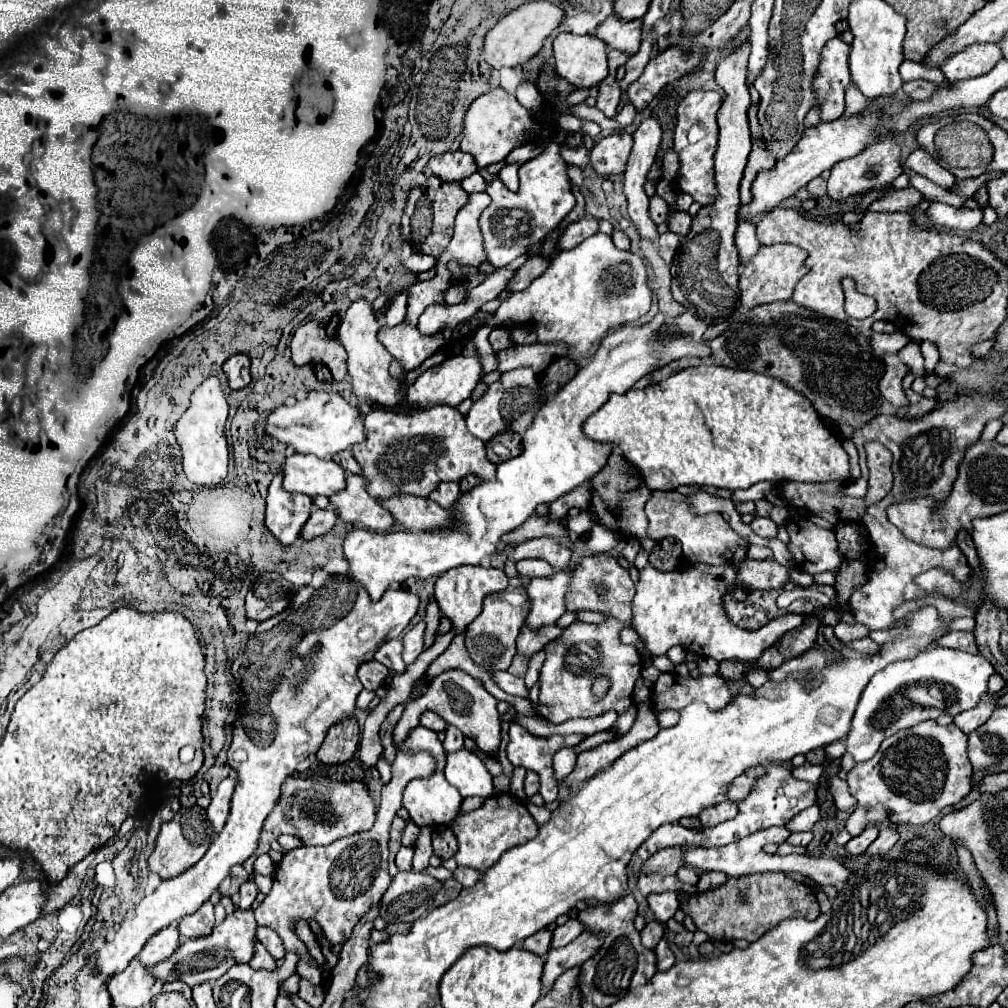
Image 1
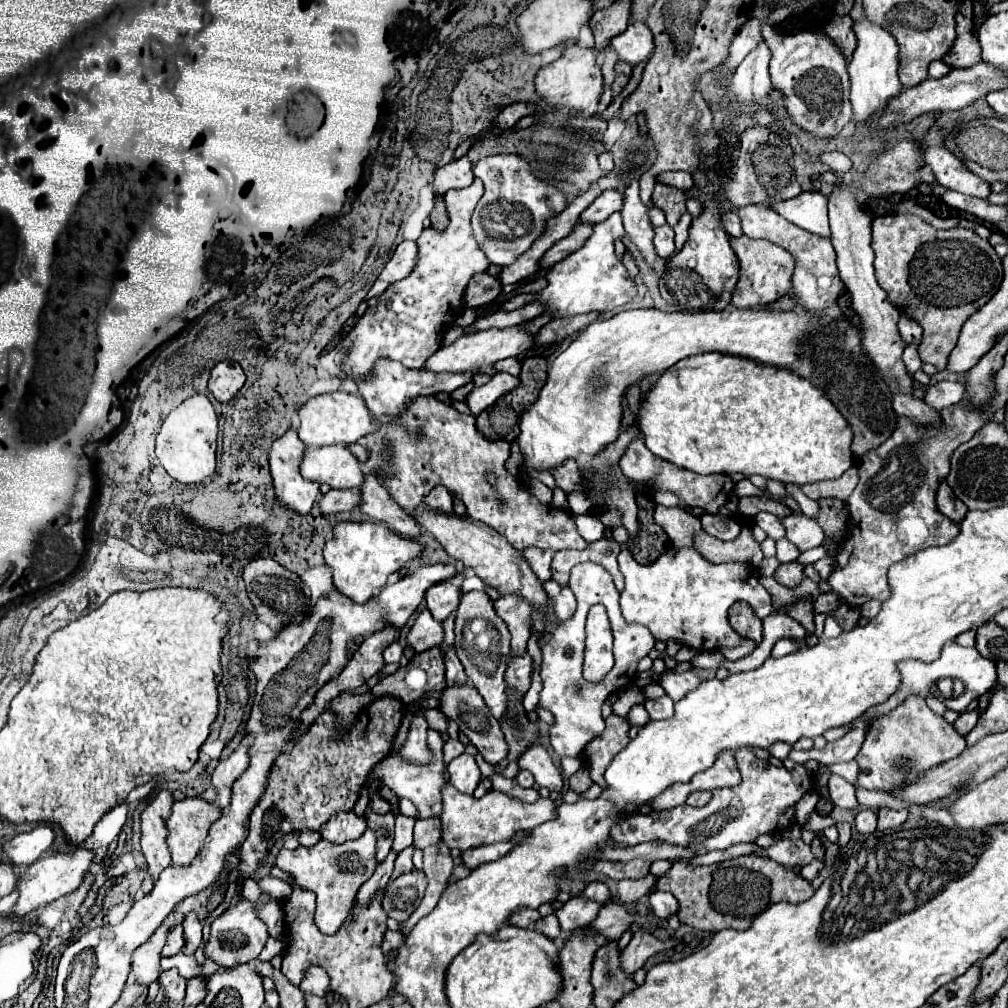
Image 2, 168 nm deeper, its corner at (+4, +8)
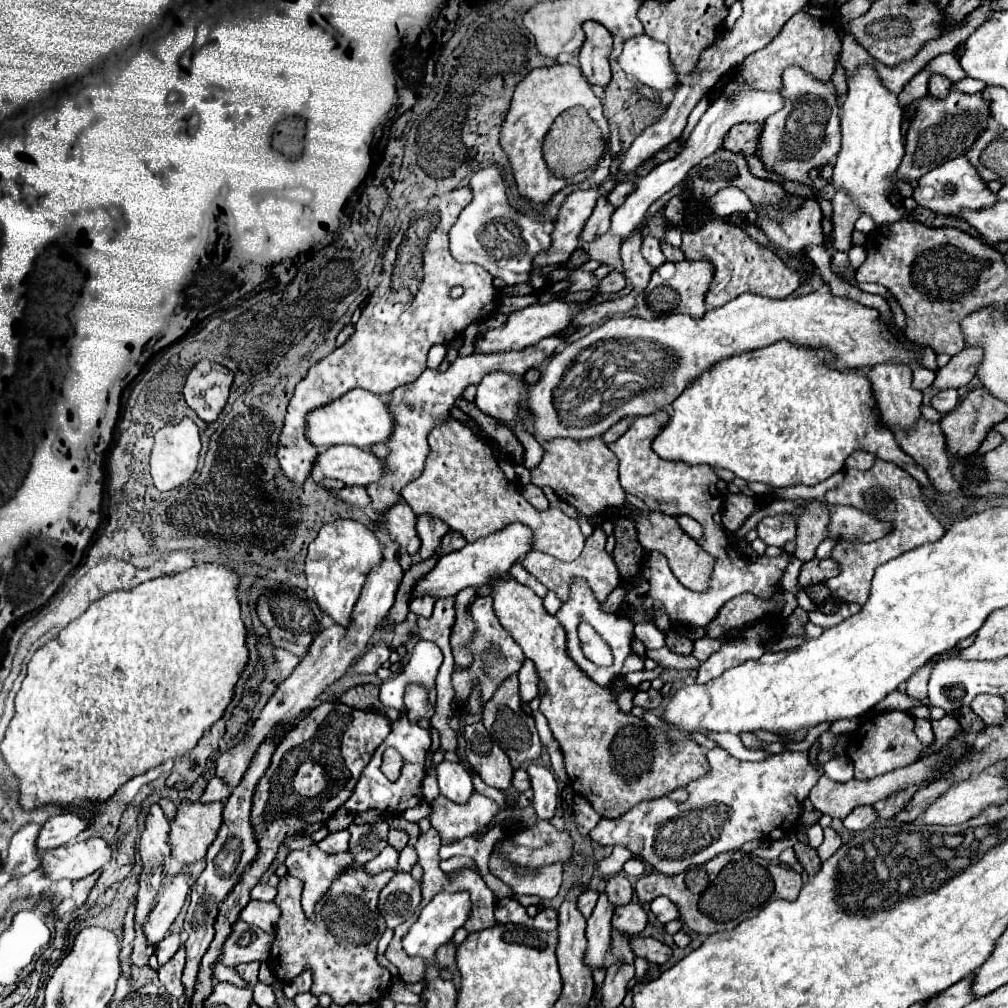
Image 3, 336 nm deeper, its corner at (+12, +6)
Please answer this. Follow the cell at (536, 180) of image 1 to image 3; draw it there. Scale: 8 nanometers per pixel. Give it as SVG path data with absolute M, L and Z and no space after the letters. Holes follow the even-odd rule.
M496 165L474 171L470 187L474 199L450 229L452 257L460 263L482 265L494 277L500 277L506 285L526 283L532 269L532 257L550 245L550 235L544 231L544 221L536 215L524 215L508 203L506 183L500 167Z

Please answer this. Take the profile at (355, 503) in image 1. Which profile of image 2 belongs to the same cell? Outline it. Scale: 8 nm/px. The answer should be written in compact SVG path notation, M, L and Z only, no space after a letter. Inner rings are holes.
M368 475L366 483L362 485L360 511L374 521L386 523L392 531L400 533L406 539L416 539L422 535L422 527L416 523L416 519L394 501L390 491L382 487L374 475Z

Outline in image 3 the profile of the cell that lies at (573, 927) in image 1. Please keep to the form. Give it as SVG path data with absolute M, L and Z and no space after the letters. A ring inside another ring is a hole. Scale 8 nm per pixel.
M584 891L580 897L578 897L578 901L576 901L576 905L578 905L578 911L588 919L590 915L592 915L592 909L596 907L596 901L598 901L598 893L596 891Z

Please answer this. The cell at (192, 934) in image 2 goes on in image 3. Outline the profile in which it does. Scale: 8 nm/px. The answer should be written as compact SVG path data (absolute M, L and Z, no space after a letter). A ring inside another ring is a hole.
M180 945L178 953L166 965L162 965L160 971L158 971L160 985L174 997L182 997L184 995L184 987L182 987L181 981L184 957L186 957L186 949L184 949L184 945Z

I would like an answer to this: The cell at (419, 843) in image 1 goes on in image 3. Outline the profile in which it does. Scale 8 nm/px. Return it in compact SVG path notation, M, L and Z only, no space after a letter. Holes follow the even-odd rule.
M348 869L336 877L330 891L318 903L316 921L308 921L302 905L302 881L290 875L284 875L278 883L278 895L274 903L280 907L282 915L276 925L276 939L270 951L270 965L282 981L296 979L304 969L312 971L314 987L312 995L320 997L328 993L338 1007L348 1003L364 1005L378 1003L390 985L390 971L376 963L376 947L386 931L386 923L378 913L378 895L380 889L396 875L394 869L382 871L378 875L368 875L364 869Z

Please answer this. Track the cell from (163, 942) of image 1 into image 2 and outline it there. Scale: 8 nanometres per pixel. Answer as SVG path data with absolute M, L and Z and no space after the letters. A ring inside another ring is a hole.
M178 925L178 927L174 927L174 931L170 931L166 947L162 949L162 957L172 957L172 955L180 953L182 945L184 945L184 933L182 933L182 925Z

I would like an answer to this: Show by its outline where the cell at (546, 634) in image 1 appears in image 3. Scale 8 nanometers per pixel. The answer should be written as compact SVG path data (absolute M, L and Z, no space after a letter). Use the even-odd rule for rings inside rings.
M510 675L502 685L496 689L492 699L484 705L482 723L492 735L492 739L502 747L502 751L510 757L510 763L514 769L518 769L524 761L532 761L540 757L542 743L538 737L538 731L532 723L532 719L522 711L522 703L518 697L518 675Z

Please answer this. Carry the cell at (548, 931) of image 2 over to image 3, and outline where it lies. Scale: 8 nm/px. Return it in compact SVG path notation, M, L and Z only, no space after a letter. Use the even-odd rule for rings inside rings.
M540 909L540 913L534 917L534 927L546 933L554 933L558 927L558 913L554 909Z

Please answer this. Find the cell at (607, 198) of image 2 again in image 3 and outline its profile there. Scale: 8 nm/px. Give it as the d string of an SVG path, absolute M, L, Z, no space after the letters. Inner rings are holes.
M624 181L624 183L620 183L620 185L616 185L610 193L608 193L608 203L610 205L614 205L614 207L618 207L618 205L622 205L624 201L626 201L626 197L632 193L636 189L636 185L632 183L632 181Z

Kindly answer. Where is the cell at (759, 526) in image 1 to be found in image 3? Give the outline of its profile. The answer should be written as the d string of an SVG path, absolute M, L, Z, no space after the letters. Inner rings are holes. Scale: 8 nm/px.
M776 515L776 517L764 517L758 527L758 537L766 545L784 547L784 543L792 541L796 537L796 523L792 515Z

